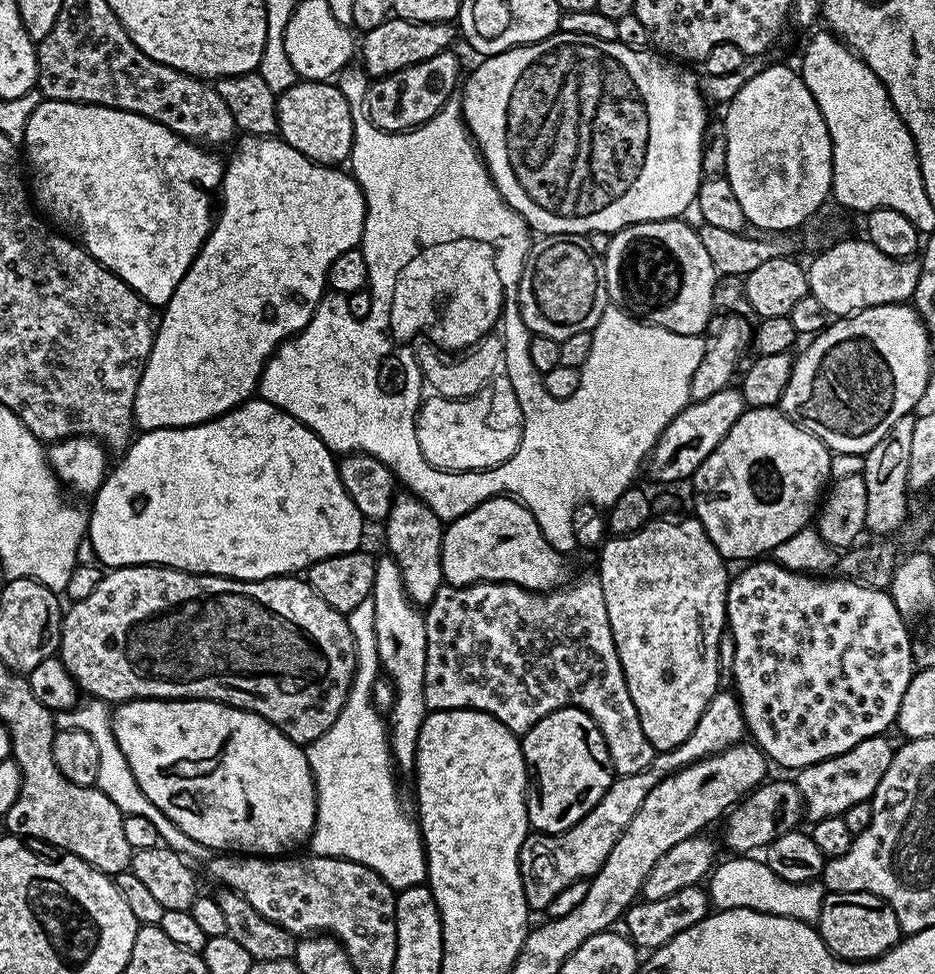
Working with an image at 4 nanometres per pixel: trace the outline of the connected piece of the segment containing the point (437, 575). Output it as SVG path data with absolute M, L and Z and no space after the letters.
M404 490L393 496L392 509L388 512L388 519L383 521L382 528L385 538L388 539L387 555L395 560L400 568L409 600L417 606L427 606L444 584L440 555L445 525L438 518L438 514L434 514L434 510L426 506L426 502Z

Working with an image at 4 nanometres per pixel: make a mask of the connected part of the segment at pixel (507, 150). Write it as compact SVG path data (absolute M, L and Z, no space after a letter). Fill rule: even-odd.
M559 30L536 44L521 44L507 52L485 56L479 62L481 64L473 70L469 78L467 75L462 86L464 123L478 145L478 151L488 166L488 173L492 175L496 189L500 191L504 201L526 221L533 233L545 236L557 236L567 232L575 236L589 232L611 234L647 220L675 220L683 217L687 208L693 207L702 179L700 163L704 153L704 125L708 123L710 116L709 113L704 113L706 100L701 93L698 76L687 72L684 69L687 67L652 50L630 50L630 46L622 46L615 39L590 38L586 34L570 34Z

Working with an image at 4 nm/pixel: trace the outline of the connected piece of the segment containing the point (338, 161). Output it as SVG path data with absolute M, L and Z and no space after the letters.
M301 79L279 93L276 102L276 122L279 139L285 140L294 150L306 158L325 166L340 166L354 151L352 135L356 128L352 125L352 108L340 88L328 80Z

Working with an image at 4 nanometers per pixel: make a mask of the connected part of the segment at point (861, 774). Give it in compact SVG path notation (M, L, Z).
M884 734L871 736L858 742L858 746L846 750L846 754L838 754L799 769L795 773L794 783L800 791L803 815L815 822L831 816L843 816L850 806L863 800L871 801L872 795L878 790L878 782L882 782L882 774L890 770L894 744L888 738Z

